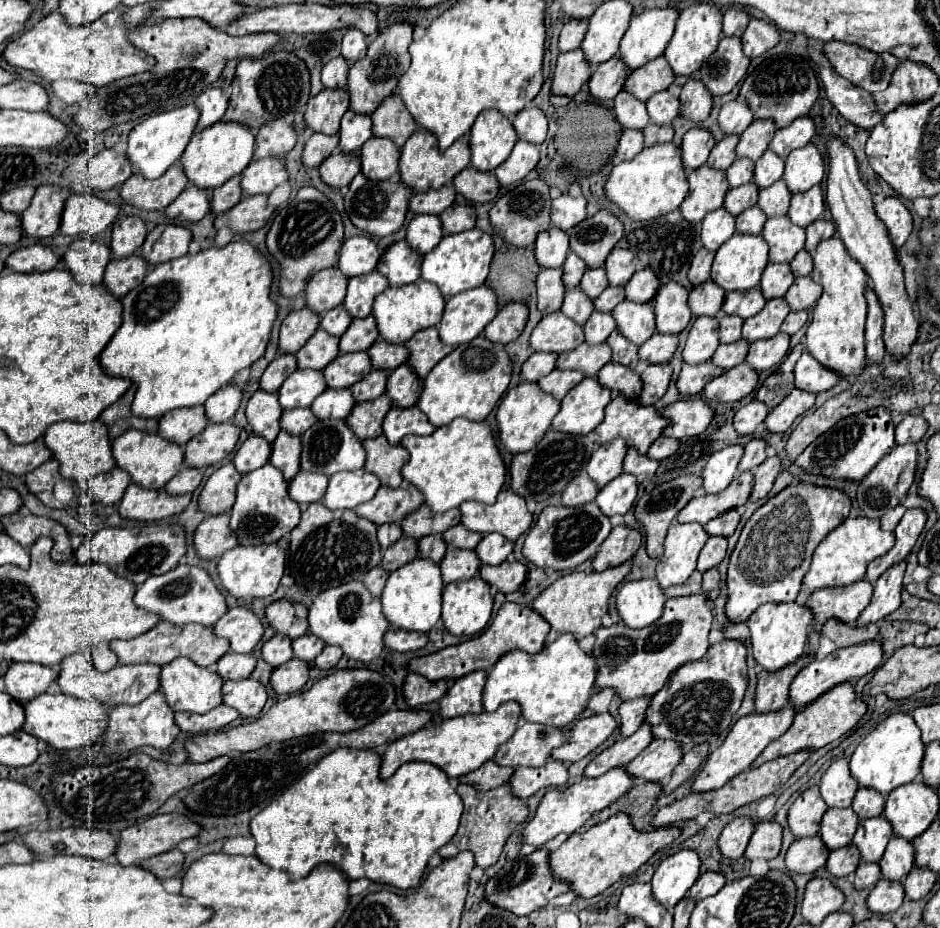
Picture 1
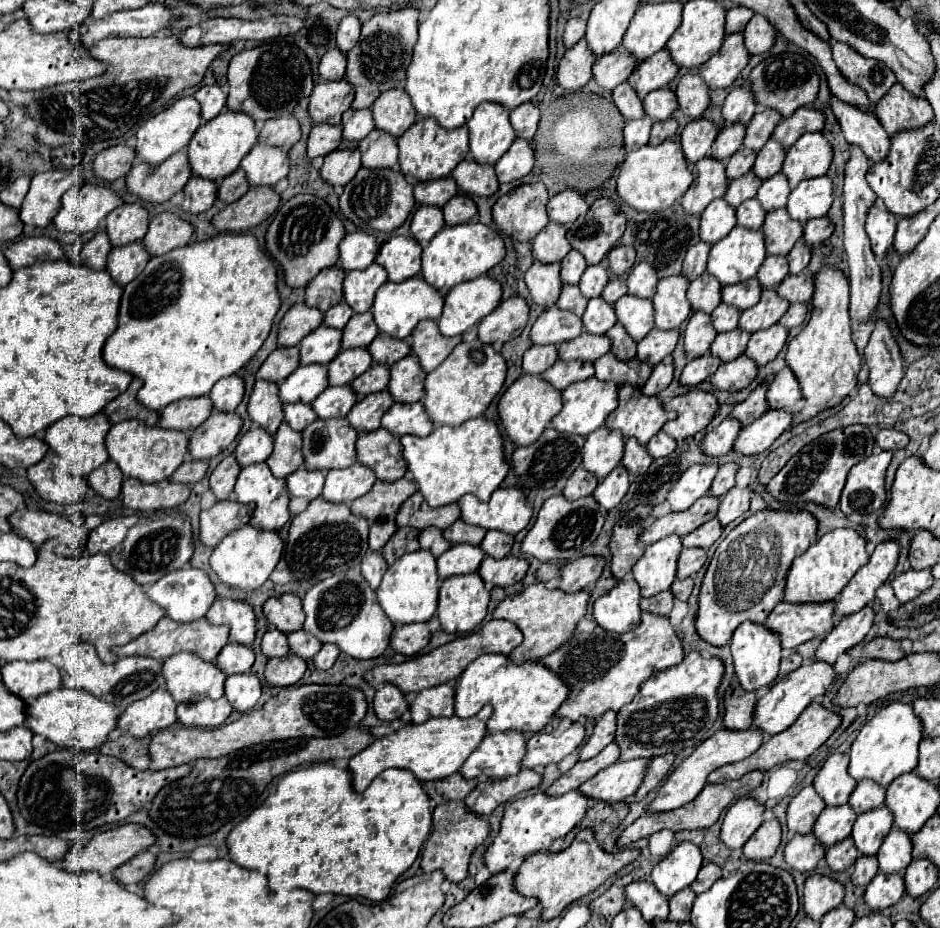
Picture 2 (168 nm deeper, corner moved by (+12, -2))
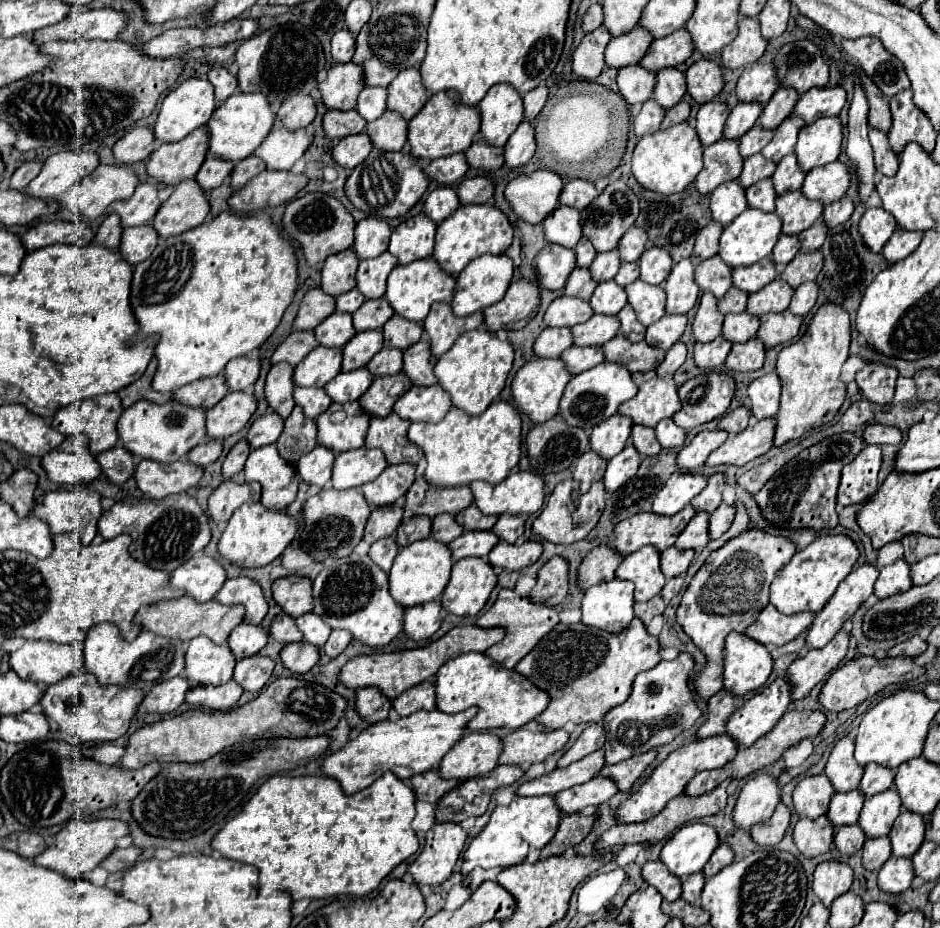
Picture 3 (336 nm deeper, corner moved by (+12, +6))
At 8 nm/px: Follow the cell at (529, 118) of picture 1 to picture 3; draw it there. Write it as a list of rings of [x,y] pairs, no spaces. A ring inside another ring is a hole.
[[[539,85],[539,87],[531,89],[531,91],[523,97],[525,119],[527,119],[527,121],[533,121],[533,119],[539,115],[539,111],[543,109],[547,97],[549,97],[549,89],[547,89],[545,85]]]

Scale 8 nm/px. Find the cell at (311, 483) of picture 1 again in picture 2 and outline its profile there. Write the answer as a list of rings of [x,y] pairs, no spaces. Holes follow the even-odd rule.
[[[303,467],[285,477],[285,489],[289,497],[303,497],[307,501],[321,495],[323,483],[325,483],[323,471],[307,471]]]

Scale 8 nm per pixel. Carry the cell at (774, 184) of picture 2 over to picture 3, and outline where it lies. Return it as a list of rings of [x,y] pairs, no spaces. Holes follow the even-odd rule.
[[[791,153],[787,157],[783,157],[777,165],[777,171],[773,173],[773,183],[775,183],[775,191],[781,195],[785,191],[795,191],[803,187],[805,181],[805,171],[799,167],[797,163],[797,155]]]

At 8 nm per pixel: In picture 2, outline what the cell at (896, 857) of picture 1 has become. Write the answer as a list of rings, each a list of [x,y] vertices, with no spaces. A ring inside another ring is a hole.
[[[893,827],[877,851],[877,861],[879,861],[881,873],[887,873],[887,875],[903,873],[905,867],[911,863],[909,835],[903,835],[903,831],[895,831]]]

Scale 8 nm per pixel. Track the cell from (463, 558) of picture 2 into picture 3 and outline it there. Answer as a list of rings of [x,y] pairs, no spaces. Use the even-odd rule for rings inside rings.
[[[465,531],[461,537],[449,543],[449,549],[453,559],[459,561],[463,557],[483,557],[497,543],[499,543],[499,537],[493,531]]]

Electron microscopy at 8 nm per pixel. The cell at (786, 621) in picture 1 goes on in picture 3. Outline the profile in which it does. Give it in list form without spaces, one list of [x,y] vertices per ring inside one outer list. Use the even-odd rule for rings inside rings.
[[[731,633],[727,635],[725,641],[725,651],[723,651],[723,687],[735,695],[735,697],[743,697],[749,691],[757,691],[765,685],[765,681],[771,675],[773,669],[773,659],[771,653],[767,651],[767,647],[755,643],[753,639],[747,639],[743,633]]]

